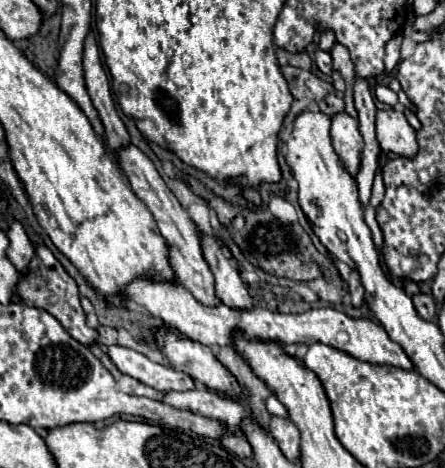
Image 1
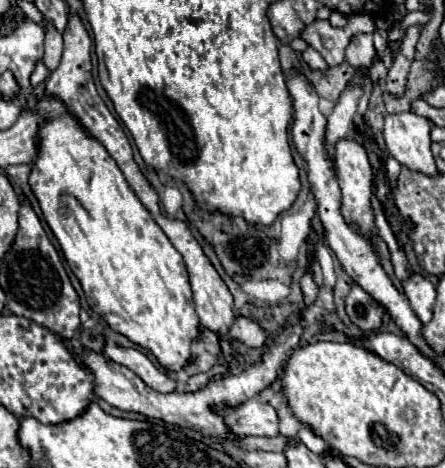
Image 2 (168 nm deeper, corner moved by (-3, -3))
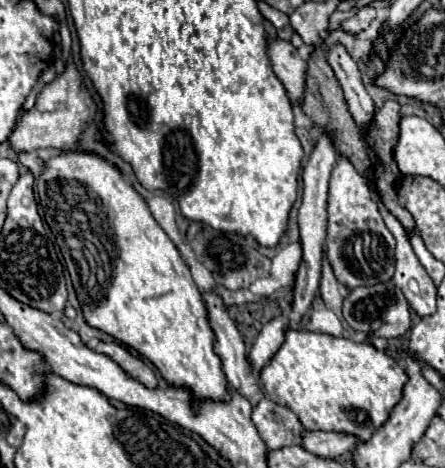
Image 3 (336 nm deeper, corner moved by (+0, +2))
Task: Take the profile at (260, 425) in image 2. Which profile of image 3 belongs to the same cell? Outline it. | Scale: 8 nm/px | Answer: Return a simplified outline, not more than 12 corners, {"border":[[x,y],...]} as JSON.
{"border":[[261,399],[251,419],[271,451],[301,445],[305,427]]}

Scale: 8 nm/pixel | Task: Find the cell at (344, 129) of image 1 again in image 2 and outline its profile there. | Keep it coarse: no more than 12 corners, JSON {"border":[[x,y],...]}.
{"border":[[336,142],[342,216],[374,242],[372,170],[366,150]]}

